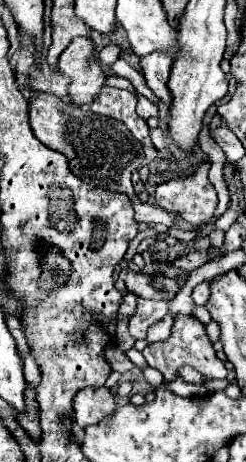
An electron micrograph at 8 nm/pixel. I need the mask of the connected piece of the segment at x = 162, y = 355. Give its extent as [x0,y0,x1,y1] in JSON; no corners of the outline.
[143,314,227,381]

